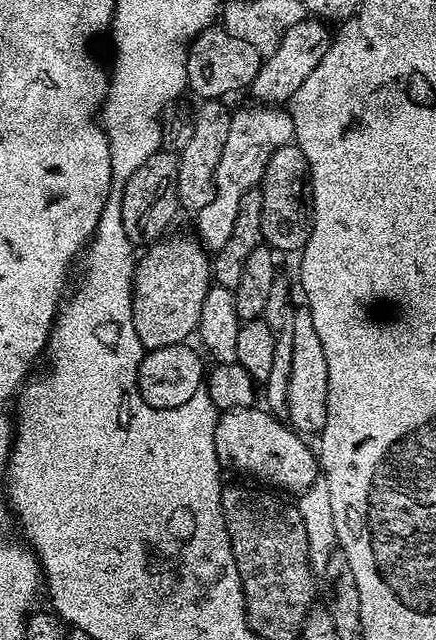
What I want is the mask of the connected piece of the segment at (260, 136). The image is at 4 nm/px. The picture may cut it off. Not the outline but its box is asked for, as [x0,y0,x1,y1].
[196,104,294,252]

